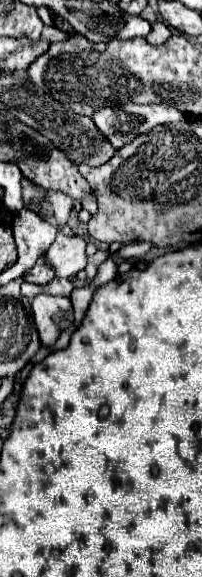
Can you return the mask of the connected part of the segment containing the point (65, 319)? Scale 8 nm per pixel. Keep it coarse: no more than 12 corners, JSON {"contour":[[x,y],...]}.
{"contour":[[41,293],[31,303],[43,347],[73,323],[69,297]]}

